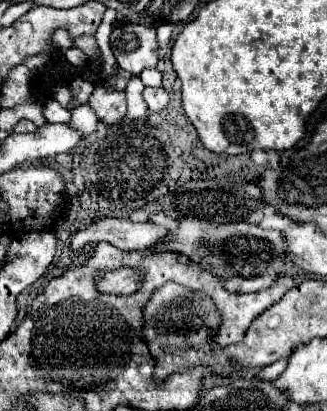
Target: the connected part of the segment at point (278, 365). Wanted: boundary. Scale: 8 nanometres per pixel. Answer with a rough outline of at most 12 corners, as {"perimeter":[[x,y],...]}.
{"perimeter":[[288,359],[262,367],[258,377],[274,381],[282,375]]}

